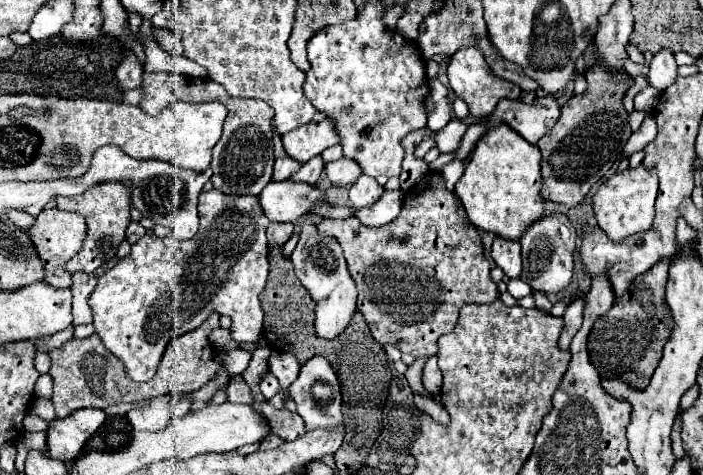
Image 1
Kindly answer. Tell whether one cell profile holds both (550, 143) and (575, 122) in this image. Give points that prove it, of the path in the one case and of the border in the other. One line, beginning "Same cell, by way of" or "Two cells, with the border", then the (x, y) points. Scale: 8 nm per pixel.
Same cell, by way of (562, 132)

